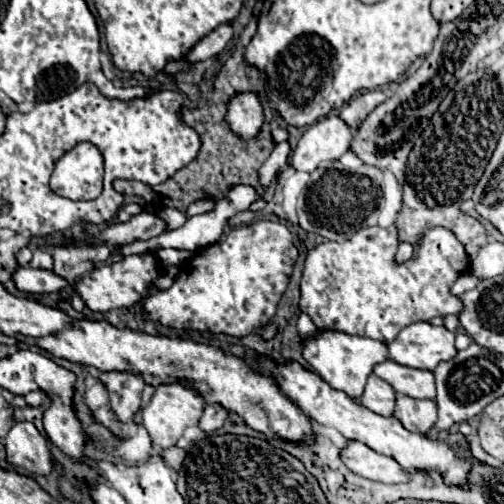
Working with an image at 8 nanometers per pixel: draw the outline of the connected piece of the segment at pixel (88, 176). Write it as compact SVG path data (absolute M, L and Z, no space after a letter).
M79 143L69 155L57 161L51 175L51 187L57 195L69 199L95 199L101 193L103 159L91 143Z

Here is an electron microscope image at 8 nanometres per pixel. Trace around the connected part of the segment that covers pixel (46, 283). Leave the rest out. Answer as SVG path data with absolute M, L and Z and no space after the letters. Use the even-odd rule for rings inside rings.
M17 267L13 271L13 281L21 293L53 293L65 289L69 283L57 277L53 271L45 269L31 269L31 267Z

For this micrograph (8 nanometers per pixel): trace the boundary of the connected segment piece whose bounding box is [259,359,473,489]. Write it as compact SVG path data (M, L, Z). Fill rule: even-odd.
M265 359L259 363L259 369L267 375L271 375L271 371L279 371L283 375L281 391L285 395L289 395L301 407L301 411L305 411L313 421L337 429L349 441L361 441L367 447L371 447L373 451L387 455L387 457L393 457L403 469L423 469L429 473L435 471L443 477L445 485L471 489L469 471L473 467L473 457L469 455L469 445L453 447L445 441L431 439L431 437L417 433L417 431L409 431L401 425L399 419L383 417L383 415L369 411L365 405L349 399L349 395L345 395L343 391L329 387L317 373L303 369L299 363L279 365L271 359Z

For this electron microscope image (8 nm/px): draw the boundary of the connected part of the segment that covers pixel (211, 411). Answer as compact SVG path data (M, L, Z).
M207 405L205 411L203 411L203 417L199 421L199 429L205 431L205 433L213 433L213 431L217 431L217 429L223 427L223 423L225 423L227 417L229 417L229 413L223 407Z

